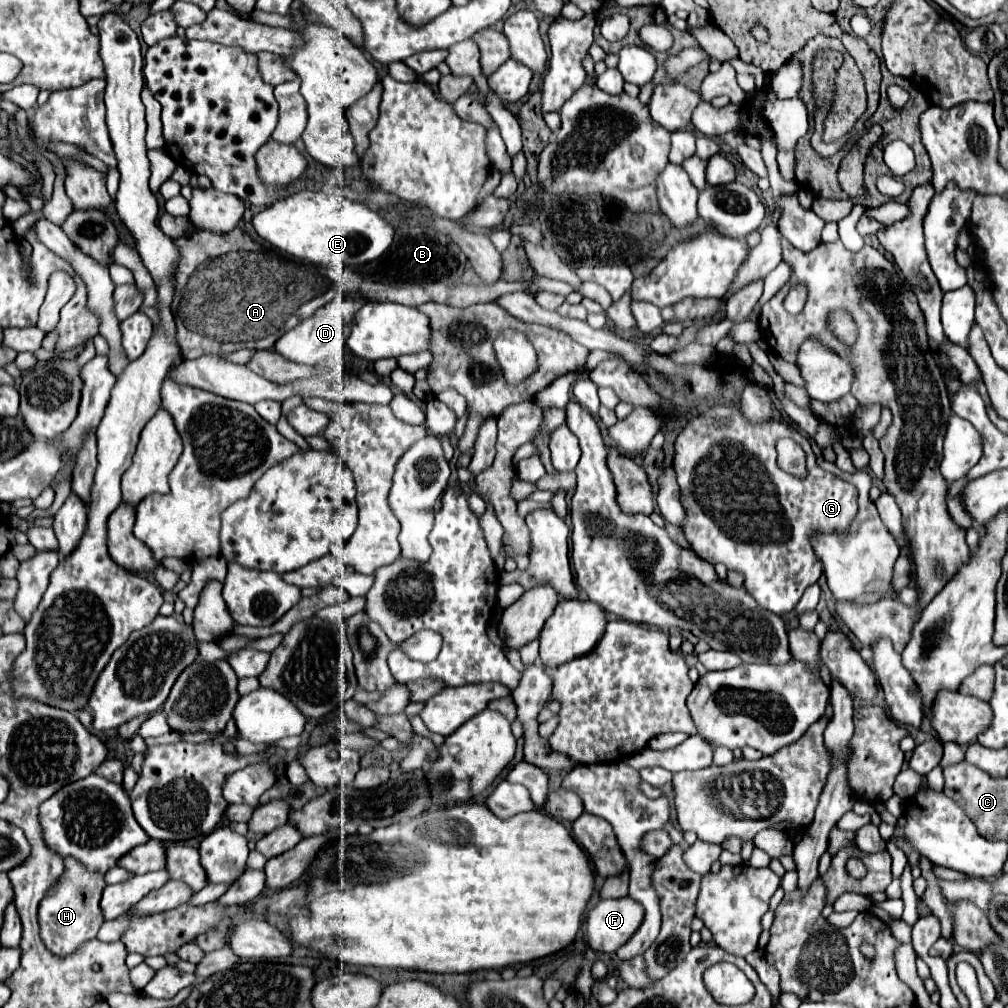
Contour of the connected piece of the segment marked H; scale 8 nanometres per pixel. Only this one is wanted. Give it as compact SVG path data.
M66 859L66 873L60 883L56 883L44 901L40 903L38 919L40 919L40 937L44 945L56 953L56 955L68 955L74 949L78 949L84 941L96 939L96 933L102 925L102 913L100 913L100 895L106 885L102 873L90 873L74 859Z

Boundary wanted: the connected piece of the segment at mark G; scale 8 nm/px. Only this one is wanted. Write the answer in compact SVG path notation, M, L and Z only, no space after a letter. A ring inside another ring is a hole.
M714 405L712 409L706 409L704 413L700 413L698 417L694 417L694 419L682 429L682 433L676 437L676 441L674 441L674 451L676 451L676 455L674 455L674 469L676 469L676 473L678 473L680 501L682 501L682 507L684 507L684 511L686 511L682 531L684 531L684 537L686 537L686 541L688 541L688 545L690 545L700 557L704 557L708 563L724 563L728 569L734 569L734 571L744 573L744 587L748 589L748 593L752 593L752 597L756 599L756 603L760 603L760 607L770 609L770 611L774 611L774 613L778 613L778 615L790 613L790 611L796 607L796 603L800 601L804 589L806 589L808 585L816 583L816 581L820 579L820 575L822 575L822 561L816 557L816 553L814 553L814 549L812 549L812 537L814 537L816 533L844 533L844 531L850 527L852 519L854 519L856 513L858 513L858 491L856 491L856 487L850 485L850 483L846 483L846 481L842 481L840 477L836 477L836 475L832 475L832 473L820 469L820 467L816 465L816 457L814 457L814 453L812 453L810 441L808 441L804 435L800 435L794 427L790 427L788 423L782 423L782 421L778 421L778 419L772 421L772 425L752 425L752 423L748 423L748 421L744 419L744 415L742 415L734 405ZM720 417L722 417L722 419L728 419L728 425L726 425L726 427L716 427L716 425L714 425L714 419L720 419ZM780 437L792 437L792 439L798 441L798 445L806 451L806 457L808 457L808 459L806 459L806 467L808 467L808 473L810 473L808 479L796 479L796 477L784 473L784 471L778 467L778 463L776 463L776 441L778 441Z

